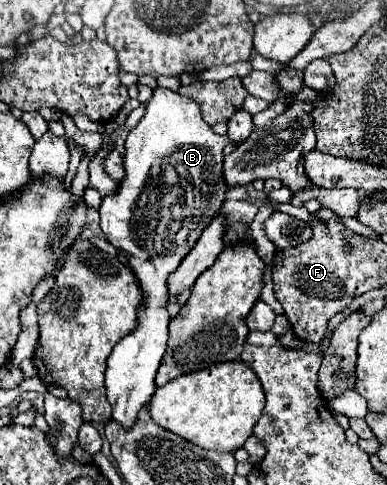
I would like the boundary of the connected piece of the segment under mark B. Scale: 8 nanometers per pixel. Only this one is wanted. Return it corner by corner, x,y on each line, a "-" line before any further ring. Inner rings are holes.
157,87
151,99
145,103
145,115
129,131
125,139
125,177
119,181
115,193
105,195
99,207
101,229
107,241
127,255
127,263
137,277
141,289
141,303
137,309
137,327
125,335
107,359
105,387
107,399
113,407
113,419
123,427
131,427
141,405
149,403
157,385
155,375
161,365
167,339
169,339
169,285
167,277
179,267
181,259
191,251
201,229
217,215
225,201
227,187
223,183
223,147
229,143
227,137
217,135
203,119
199,103
193,97
181,95
177,91
-
191,181
195,181
195,195
191,191

